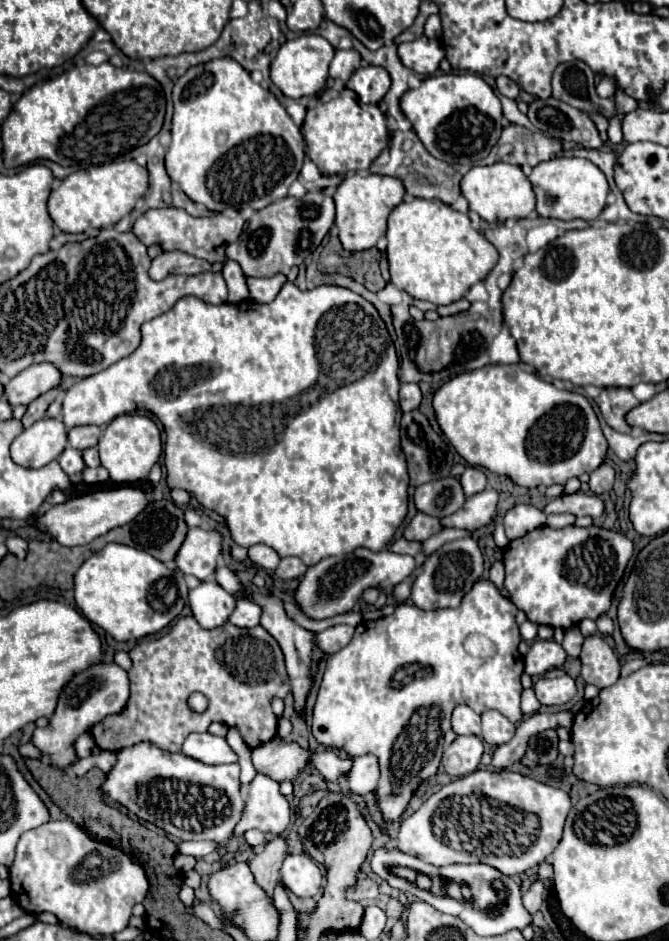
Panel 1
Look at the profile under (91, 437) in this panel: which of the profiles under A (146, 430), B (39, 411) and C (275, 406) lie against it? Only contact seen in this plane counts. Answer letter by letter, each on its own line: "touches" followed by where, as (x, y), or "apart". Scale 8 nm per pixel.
A: touches (100, 436)
B: apart
C: touches (86, 424)

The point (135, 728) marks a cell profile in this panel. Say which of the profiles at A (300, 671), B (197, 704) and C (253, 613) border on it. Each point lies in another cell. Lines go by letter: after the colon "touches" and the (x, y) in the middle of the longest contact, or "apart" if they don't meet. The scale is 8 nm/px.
A: touches (282, 653)
B: touches (193, 709)
C: touches (242, 627)

